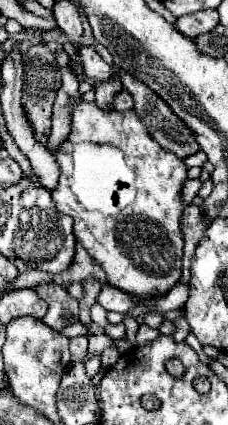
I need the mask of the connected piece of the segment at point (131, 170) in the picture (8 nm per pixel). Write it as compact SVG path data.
M70 98L70 108L70 134L54 154L60 166L60 180L58 186L50 190L52 200L60 212L72 216L78 244L102 266L108 284L138 298L164 296L180 282L182 274L184 240L180 218L188 206L182 198L188 168L180 158L162 150L150 138L134 110L102 110L96 102L86 102L84 98Z

